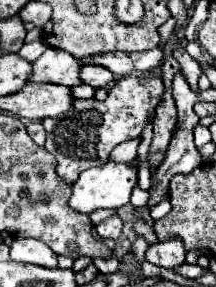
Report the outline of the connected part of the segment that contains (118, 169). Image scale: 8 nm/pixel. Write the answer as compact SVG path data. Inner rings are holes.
M105 163L103 167L95 167L89 171L83 171L77 179L77 183L73 183L73 193L69 197L69 207L77 213L85 213L91 215L97 209L119 209L123 205L129 203L131 191L135 187L135 177L137 177L137 169L129 167L125 163Z

